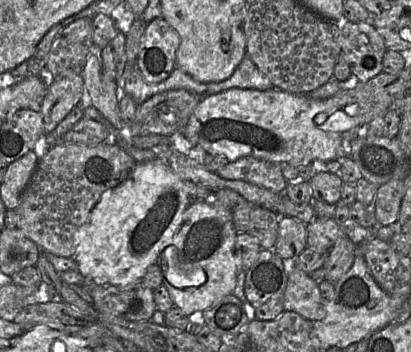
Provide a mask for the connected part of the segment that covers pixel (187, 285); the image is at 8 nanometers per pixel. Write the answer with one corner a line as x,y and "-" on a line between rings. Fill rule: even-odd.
209,201
192,202
183,215
180,230
173,236
171,246
166,247
159,259
162,271
162,284
165,286
175,306
189,316
195,311
205,311
225,296
233,294
238,273
241,271
234,251
237,232
232,216
227,209

